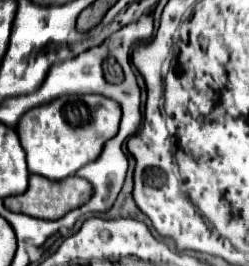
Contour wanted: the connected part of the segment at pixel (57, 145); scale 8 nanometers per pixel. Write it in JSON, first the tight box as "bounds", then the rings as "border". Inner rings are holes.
{"bounds":[17,95,121,181],"border":[[[65,95],[27,111],[17,123],[17,135],[27,153],[29,173],[61,181],[95,161],[113,135],[117,135],[121,107],[103,95]]]}

